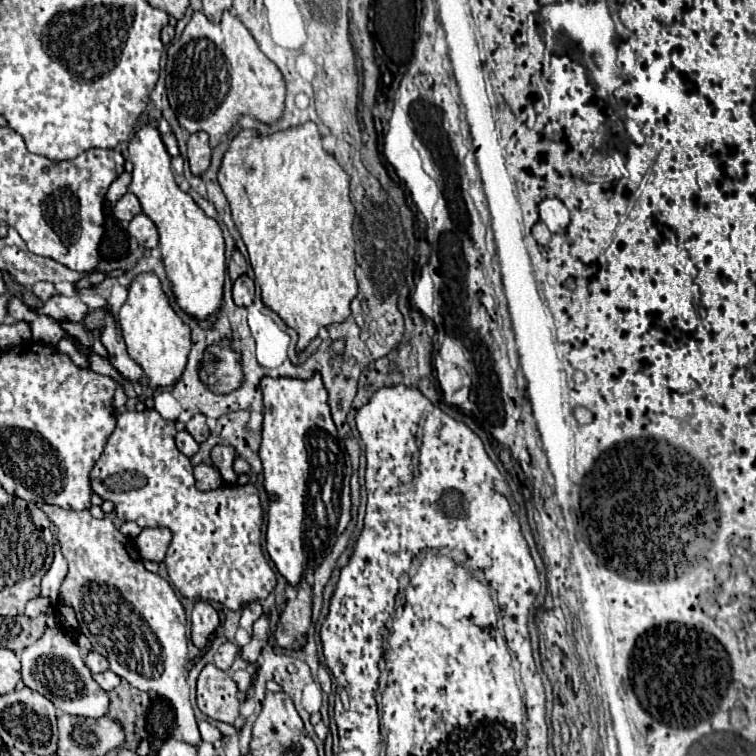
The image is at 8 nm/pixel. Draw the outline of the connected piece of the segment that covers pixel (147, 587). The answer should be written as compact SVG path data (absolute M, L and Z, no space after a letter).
M57 505L41 507L49 521L57 527L57 541L61 545L61 553L69 563L69 573L61 585L61 597L75 609L79 617L79 625L83 625L83 633L93 643L93 649L109 659L111 671L125 679L129 685L141 691L155 691L169 699L175 707L177 727L172 732L175 739L187 741L191 745L199 745L201 736L197 729L197 721L193 715L189 685L187 685L187 637L186 612L179 603L173 587L155 573L149 573L139 559L135 543L117 531L109 517L95 519L85 511L65 511Z

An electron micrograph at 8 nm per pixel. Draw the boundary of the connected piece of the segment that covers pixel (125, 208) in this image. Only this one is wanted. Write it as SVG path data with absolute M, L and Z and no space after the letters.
M125 193L125 195L117 201L113 213L115 213L115 217L117 217L119 221L131 221L135 215L141 213L139 199L137 199L133 193Z

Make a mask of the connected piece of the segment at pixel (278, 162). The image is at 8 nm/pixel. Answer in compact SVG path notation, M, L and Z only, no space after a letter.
M307 121L303 125L297 125L297 127L291 127L291 129L285 129L285 131L277 131L277 133L271 133L267 137L261 137L259 131L255 129L241 129L235 139L231 141L223 161L221 161L221 167L219 167L219 185L223 189L223 193L227 195L229 203L231 203L231 213L233 213L233 221L243 237L243 243L249 251L249 261L251 261L251 267L255 271L255 281L259 283L261 287L261 295L263 295L263 303L275 311L287 327L295 329L299 333L299 343L297 343L297 351L303 351L309 341L317 335L317 331L321 327L327 327L331 323L337 323L337 321L343 321L345 317L349 317L351 309L349 309L349 303L351 299L357 295L357 281L355 281L355 237L353 237L353 217L355 217L355 207L349 199L349 175L343 171L343 167L337 163L337 159L333 155L329 155L323 147L321 147L321 133L317 129L317 125L313 121Z

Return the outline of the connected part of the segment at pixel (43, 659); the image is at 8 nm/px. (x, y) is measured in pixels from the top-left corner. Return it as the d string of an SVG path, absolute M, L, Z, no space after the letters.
M47 629L35 644L21 654L21 679L29 689L47 697L59 711L79 717L103 717L109 709L109 695L91 677L79 647L61 631Z

